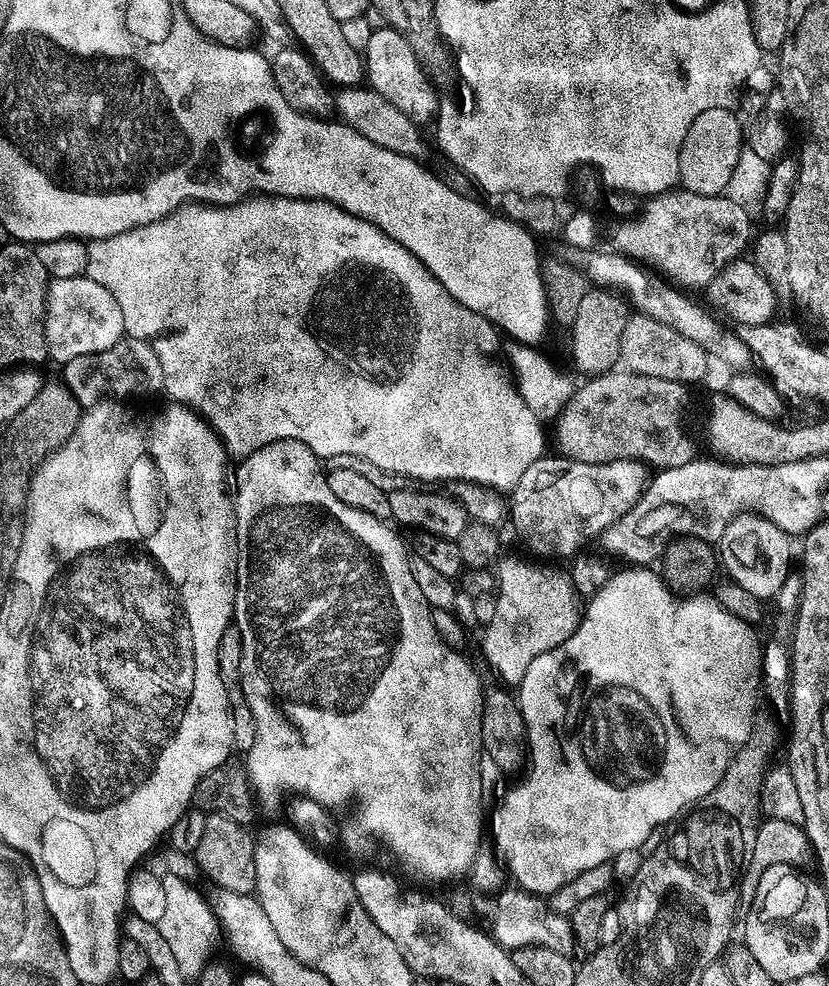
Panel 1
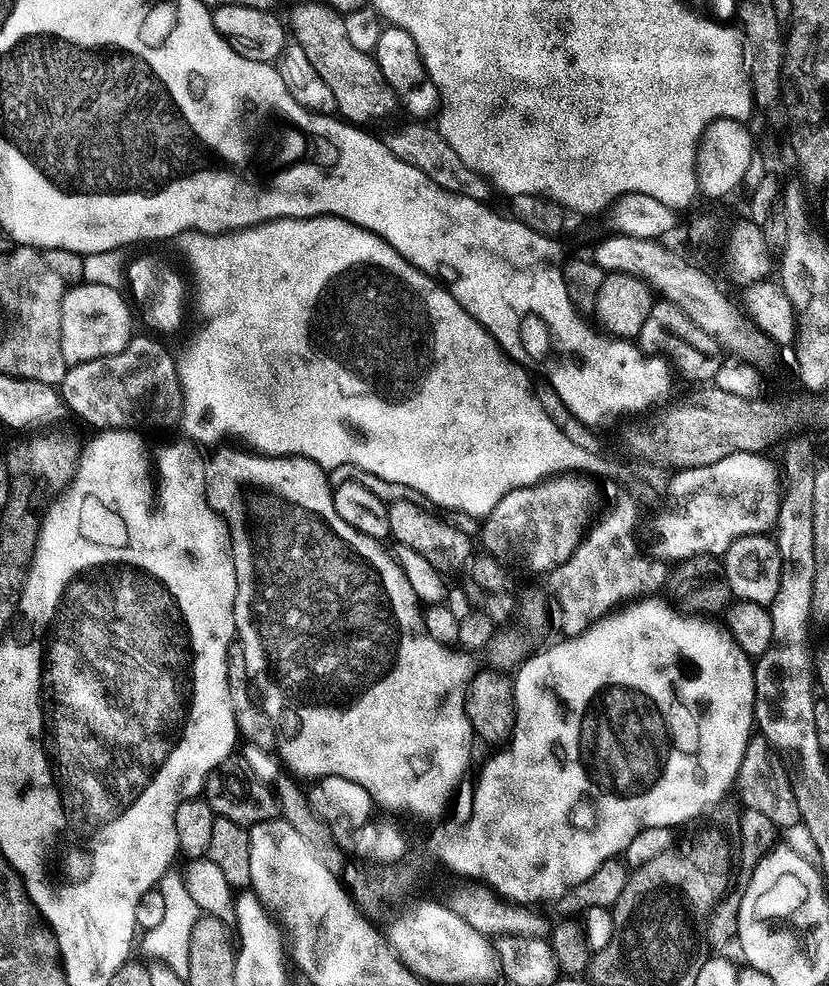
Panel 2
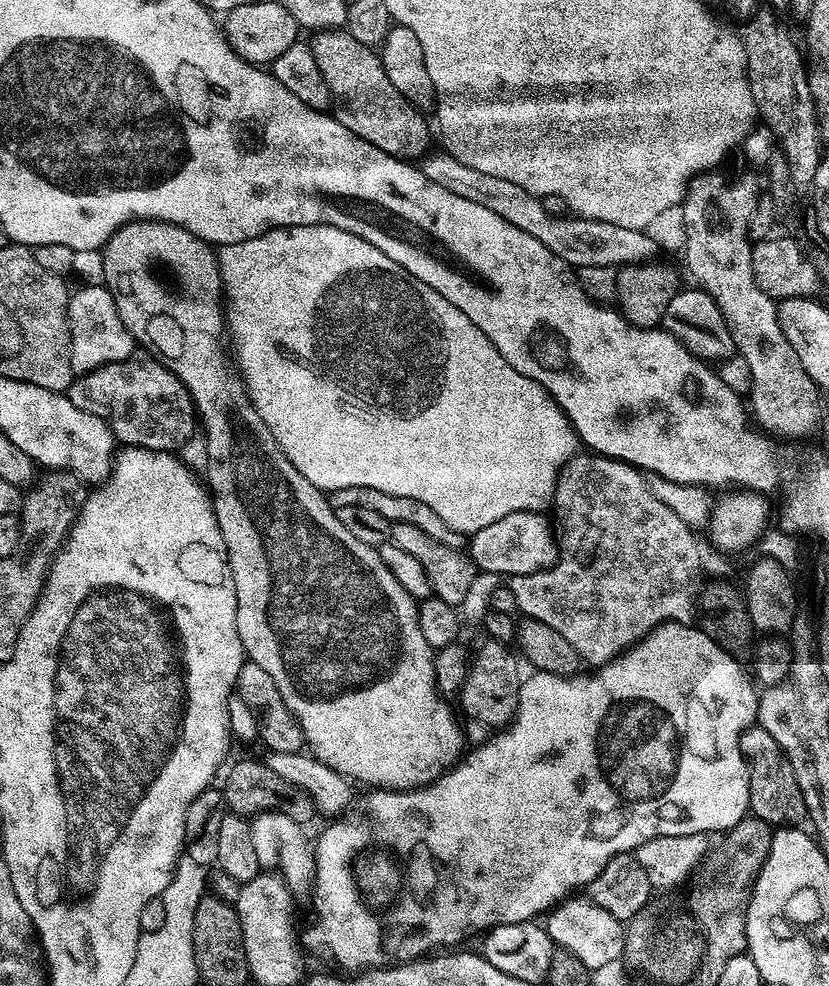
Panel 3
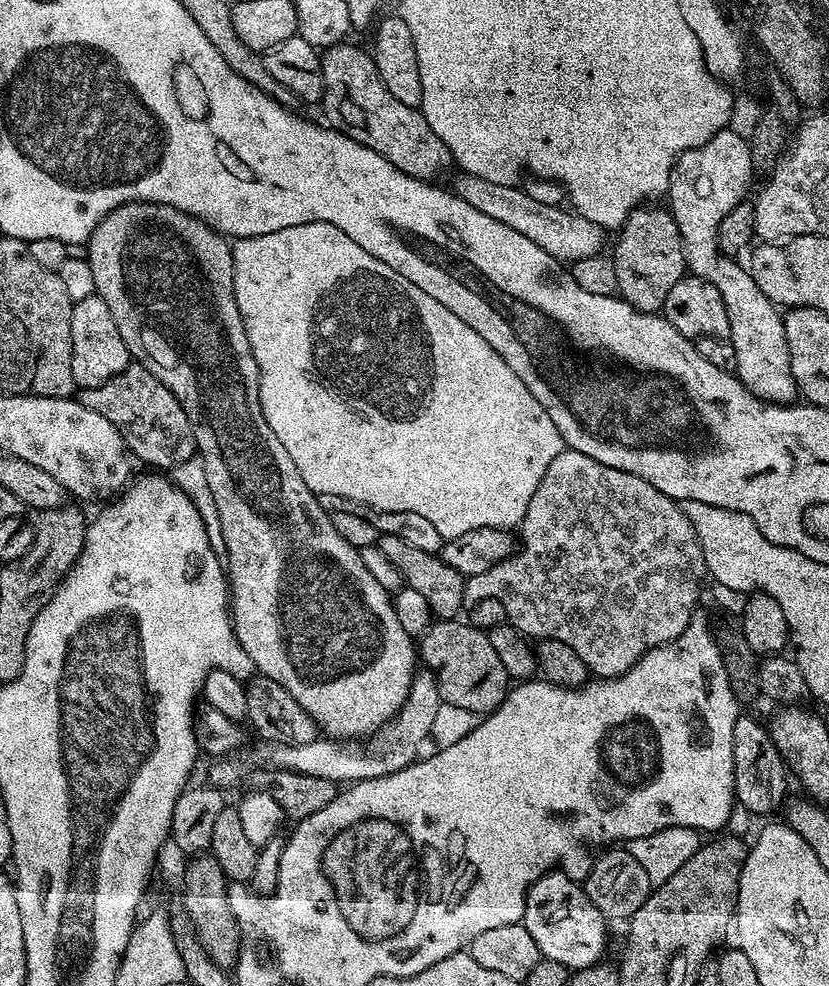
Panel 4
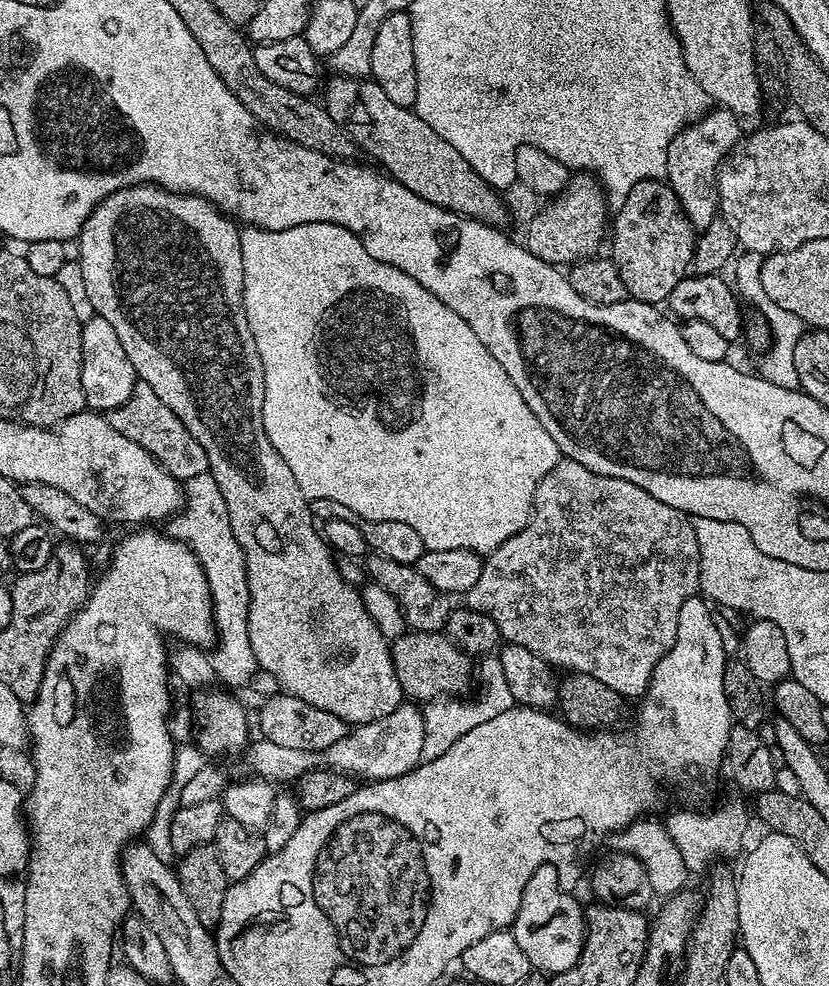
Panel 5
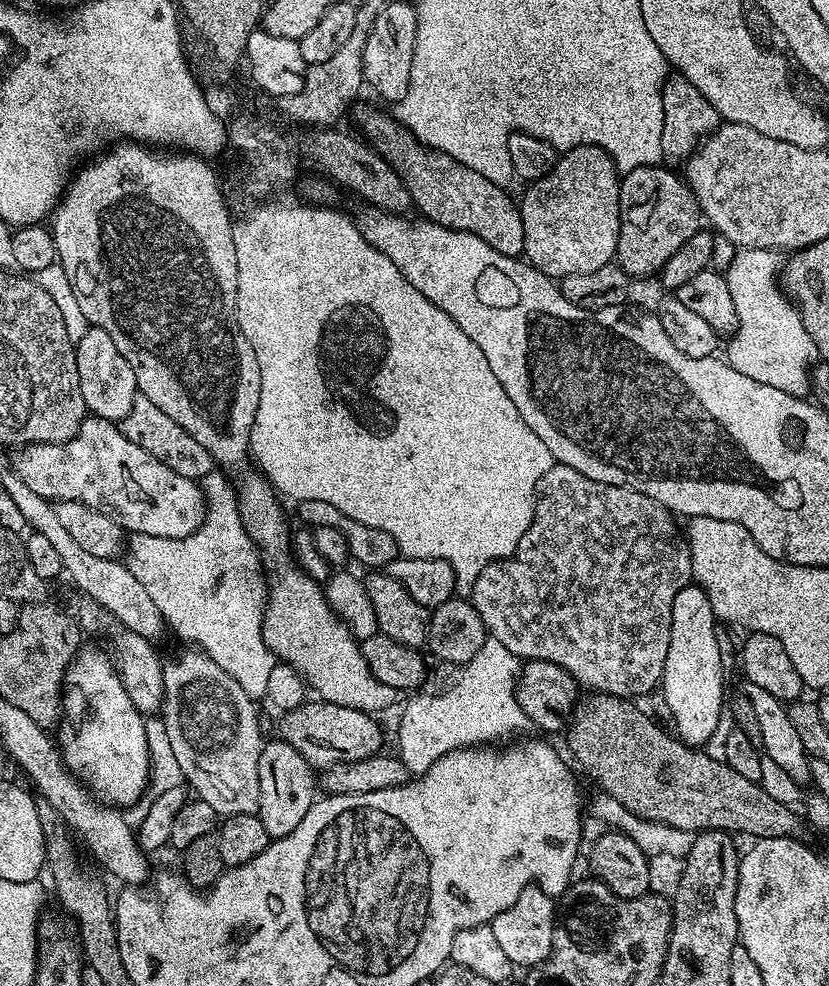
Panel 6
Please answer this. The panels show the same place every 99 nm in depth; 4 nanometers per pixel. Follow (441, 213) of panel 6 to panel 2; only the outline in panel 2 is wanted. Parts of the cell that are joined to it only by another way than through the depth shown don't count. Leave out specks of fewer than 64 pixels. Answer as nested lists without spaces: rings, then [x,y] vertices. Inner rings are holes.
[[[331,3],[296,4],[288,20],[291,39],[300,44],[302,50],[306,50],[306,58],[310,58],[314,70],[318,70],[322,82],[330,86],[339,115],[345,121],[364,126],[367,120],[380,120],[392,111],[397,111],[396,95],[394,90],[390,90],[386,78],[382,78],[382,70],[378,70],[375,55],[358,50],[351,44],[346,34],[344,16]]]

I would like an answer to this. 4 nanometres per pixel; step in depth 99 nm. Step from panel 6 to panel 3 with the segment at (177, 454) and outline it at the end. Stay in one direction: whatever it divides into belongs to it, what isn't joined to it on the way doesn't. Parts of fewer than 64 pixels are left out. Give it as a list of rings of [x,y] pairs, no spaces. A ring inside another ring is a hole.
[[[133,354],[126,360],[103,364],[92,372],[81,372],[68,387],[67,397],[78,410],[94,414],[108,424],[109,430],[121,445],[134,448],[149,448],[155,452],[175,453],[190,437],[198,432],[198,413],[186,386],[166,365],[148,354]]]

